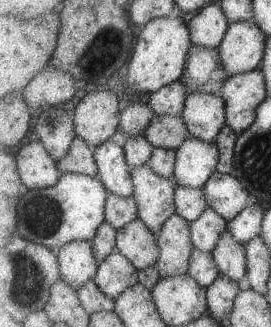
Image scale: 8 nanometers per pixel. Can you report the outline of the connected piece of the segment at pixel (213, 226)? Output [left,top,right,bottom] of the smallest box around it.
[190,207,228,252]

